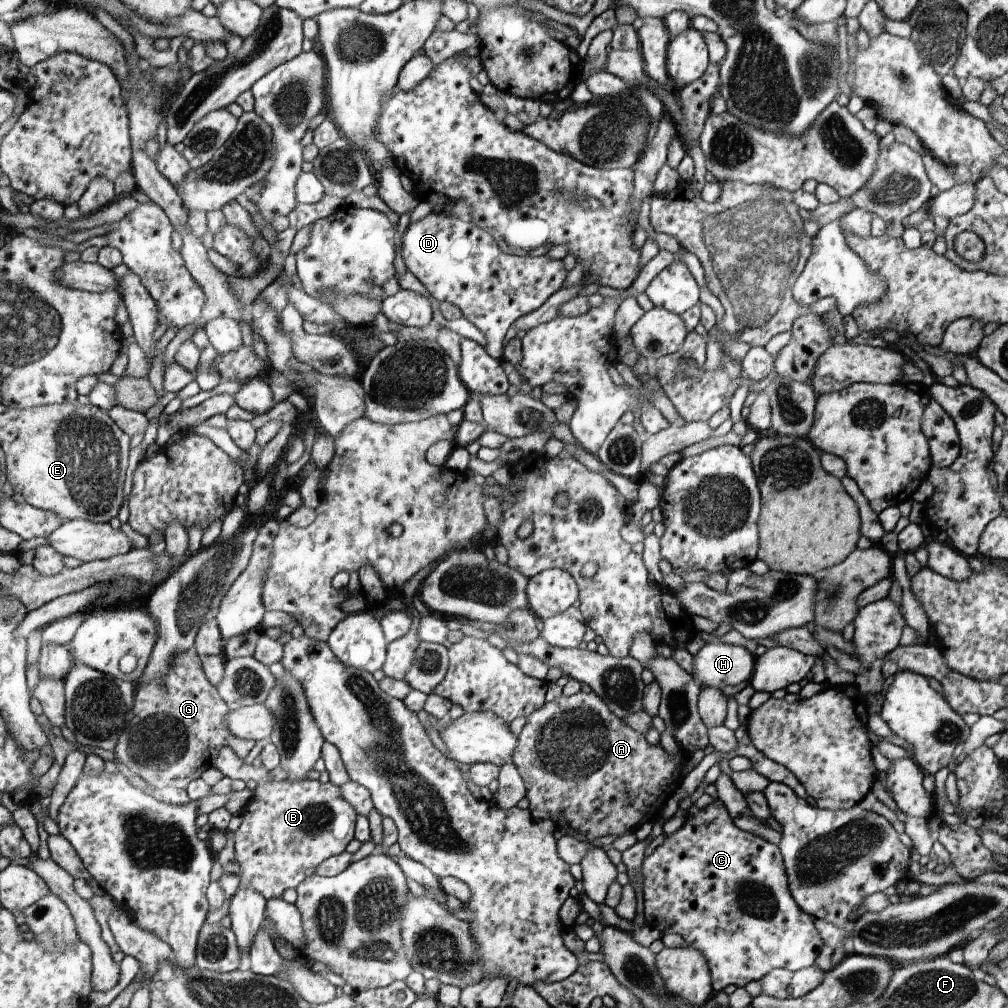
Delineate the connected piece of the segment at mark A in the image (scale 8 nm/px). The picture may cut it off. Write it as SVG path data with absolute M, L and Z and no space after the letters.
M580 691L569 697L561 695L556 700L544 703L542 708L526 717L524 730L518 736L519 748L515 752L512 764L516 766L520 776L522 776L522 780L524 780L526 787L525 797L528 798L528 809L532 816L536 820L550 819L555 821L556 824L563 818L568 828L574 830L577 834L583 834L588 840L602 838L602 836L622 836L631 831L634 832L642 824L646 824L646 822L656 824L656 822L662 819L662 806L668 802L669 798L674 796L674 792L680 788L680 783L682 782L682 774L680 774L680 766L678 766L678 758L676 756L682 756L684 752L680 750L673 756L668 754L660 743L656 744L656 746L650 746L642 732L636 732L636 729L632 728L628 722L616 716L608 708L607 702L594 691L590 693Z

